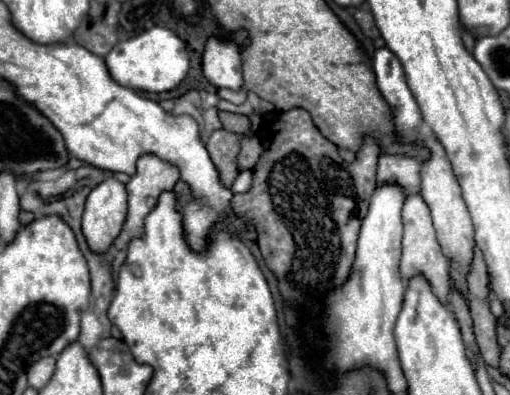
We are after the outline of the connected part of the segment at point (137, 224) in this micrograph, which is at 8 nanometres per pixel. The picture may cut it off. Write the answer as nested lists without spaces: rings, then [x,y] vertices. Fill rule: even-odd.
[[[143,154],[139,160],[137,160],[137,172],[131,176],[131,180],[125,184],[127,188],[127,194],[129,194],[129,214],[127,214],[127,222],[119,234],[119,238],[113,242],[113,248],[121,250],[125,248],[125,244],[135,238],[135,236],[143,236],[143,218],[155,208],[157,204],[157,198],[163,190],[173,190],[175,182],[179,180],[179,170],[177,166],[161,160],[159,156],[155,154]]]

